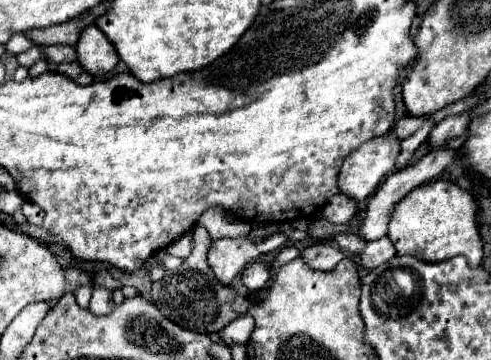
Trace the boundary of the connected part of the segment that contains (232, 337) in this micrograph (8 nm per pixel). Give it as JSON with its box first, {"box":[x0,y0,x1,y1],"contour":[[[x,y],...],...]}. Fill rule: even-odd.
{"box":[219,314,253,344],"contour":[[[241,314],[239,318],[235,318],[235,322],[227,324],[221,332],[219,338],[223,344],[247,344],[251,332],[253,332],[253,318],[251,314]]]}

